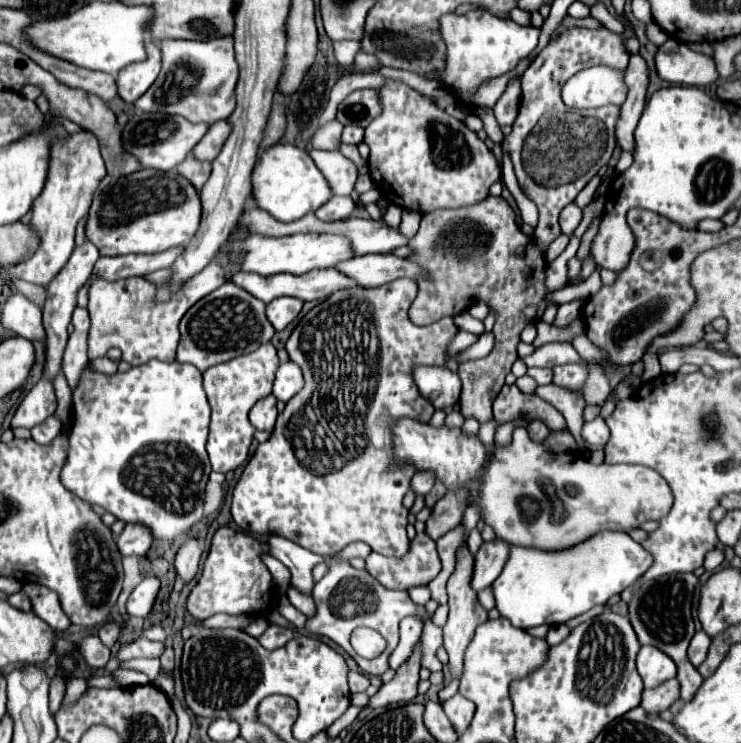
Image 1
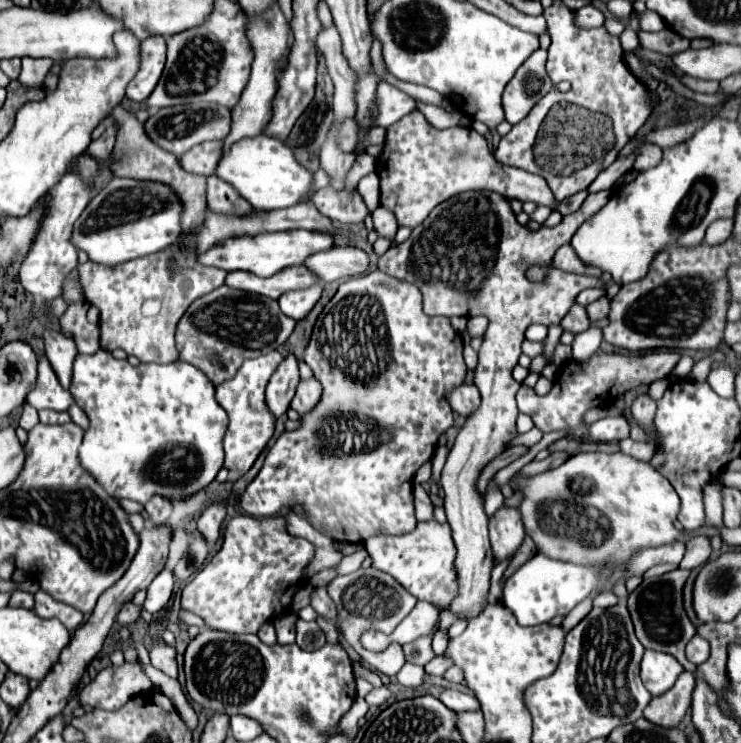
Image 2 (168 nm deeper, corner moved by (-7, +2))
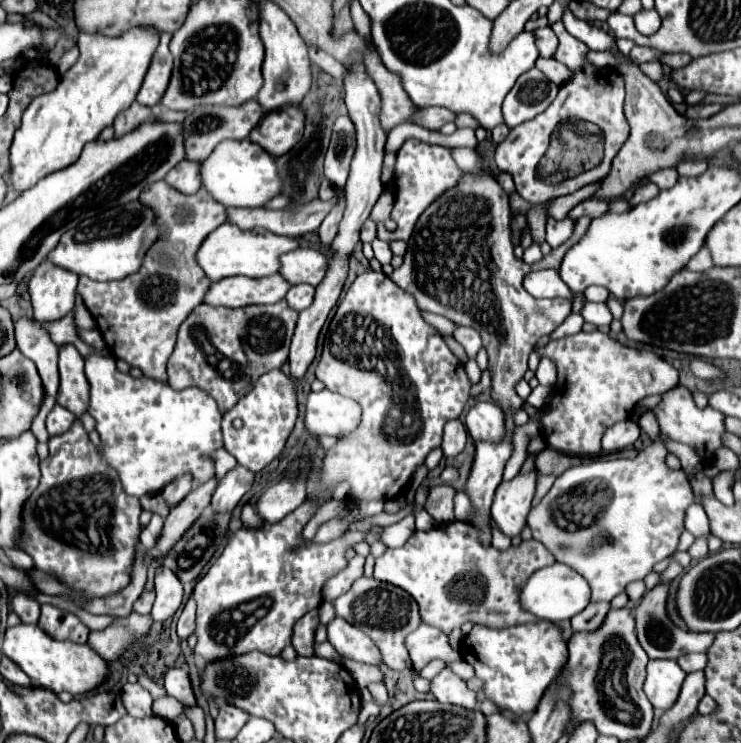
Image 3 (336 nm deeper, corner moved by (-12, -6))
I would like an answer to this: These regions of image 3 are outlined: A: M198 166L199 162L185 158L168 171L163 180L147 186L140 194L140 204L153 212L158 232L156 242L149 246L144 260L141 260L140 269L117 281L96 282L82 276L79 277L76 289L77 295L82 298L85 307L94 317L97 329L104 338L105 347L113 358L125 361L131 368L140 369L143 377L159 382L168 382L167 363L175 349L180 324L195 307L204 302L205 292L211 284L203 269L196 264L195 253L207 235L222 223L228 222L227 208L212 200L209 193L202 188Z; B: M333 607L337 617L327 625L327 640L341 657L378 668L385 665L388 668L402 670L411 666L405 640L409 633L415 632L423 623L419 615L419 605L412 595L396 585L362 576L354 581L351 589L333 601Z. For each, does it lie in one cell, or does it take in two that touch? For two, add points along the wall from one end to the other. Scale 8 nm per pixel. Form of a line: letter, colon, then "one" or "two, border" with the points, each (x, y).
A: two, border (163, 179), (170, 187), (186, 194), (192, 194), (201, 188)
B: two, border (337, 616), (344, 618), (371, 638), (379, 649), (383, 664)

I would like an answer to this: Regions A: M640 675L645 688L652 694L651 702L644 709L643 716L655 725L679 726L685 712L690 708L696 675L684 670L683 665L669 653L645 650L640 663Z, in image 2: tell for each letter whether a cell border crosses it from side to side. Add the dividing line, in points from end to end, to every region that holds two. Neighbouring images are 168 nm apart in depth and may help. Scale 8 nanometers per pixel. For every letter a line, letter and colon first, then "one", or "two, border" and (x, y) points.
A: two, border (683, 669), (669, 688), (660, 694), (652, 696)

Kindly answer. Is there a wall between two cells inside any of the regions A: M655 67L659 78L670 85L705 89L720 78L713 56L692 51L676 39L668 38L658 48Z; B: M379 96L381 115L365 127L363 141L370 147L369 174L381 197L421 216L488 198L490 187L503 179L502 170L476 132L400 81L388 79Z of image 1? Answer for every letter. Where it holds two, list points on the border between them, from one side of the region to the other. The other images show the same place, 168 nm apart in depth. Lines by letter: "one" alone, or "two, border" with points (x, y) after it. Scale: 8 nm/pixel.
A: one
B: one

